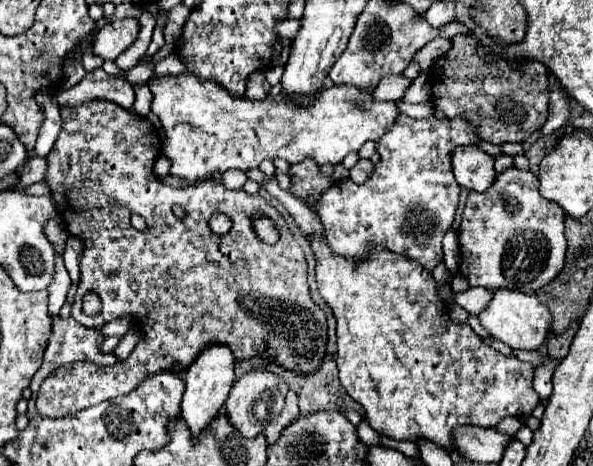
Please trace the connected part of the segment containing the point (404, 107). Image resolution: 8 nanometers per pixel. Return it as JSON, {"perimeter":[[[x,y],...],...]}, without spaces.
{"perimeter":[[[400,102],[400,104],[396,104],[398,106],[398,110],[400,110],[400,114],[406,114],[406,116],[410,116],[410,118],[430,118],[430,116],[434,116],[434,106],[432,104],[406,104],[406,102]]]}

